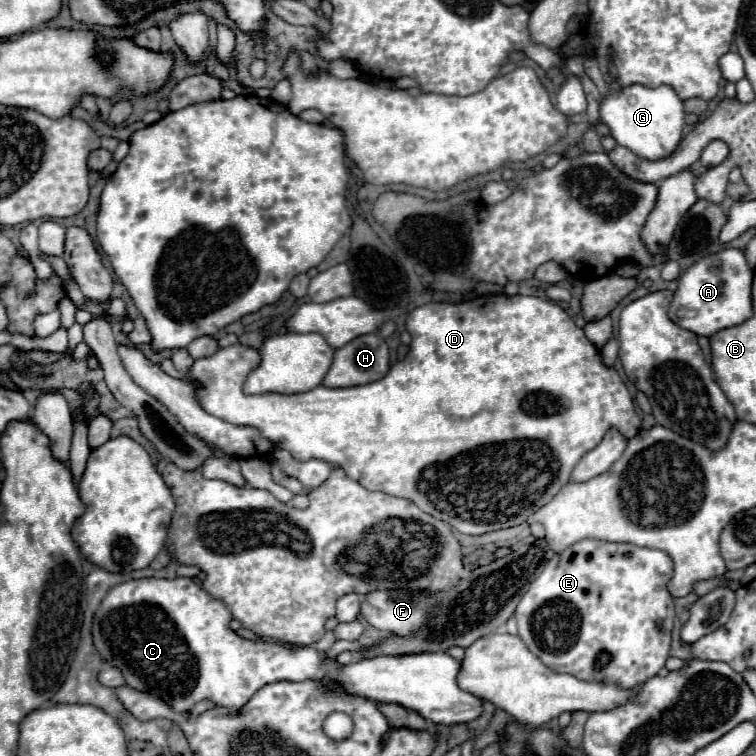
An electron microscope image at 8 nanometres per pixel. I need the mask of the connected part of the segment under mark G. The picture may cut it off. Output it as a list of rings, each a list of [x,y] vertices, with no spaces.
[[[629,85],[621,87],[619,91],[611,91],[601,101],[599,115],[619,145],[651,161],[671,155],[683,137],[683,125],[685,125],[683,101],[669,85],[661,85],[655,89],[643,85]]]

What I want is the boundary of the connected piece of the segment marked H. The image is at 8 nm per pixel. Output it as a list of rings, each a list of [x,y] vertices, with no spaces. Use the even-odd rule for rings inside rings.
[[[367,333],[335,349],[331,367],[323,377],[325,387],[365,385],[385,377],[389,371],[389,349],[383,337]]]

